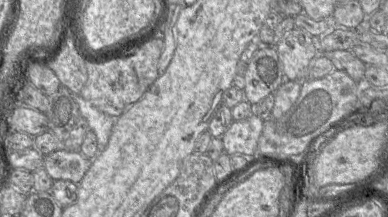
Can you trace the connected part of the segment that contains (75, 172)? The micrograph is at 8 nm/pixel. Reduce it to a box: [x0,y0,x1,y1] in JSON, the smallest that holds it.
[43,147,92,184]

